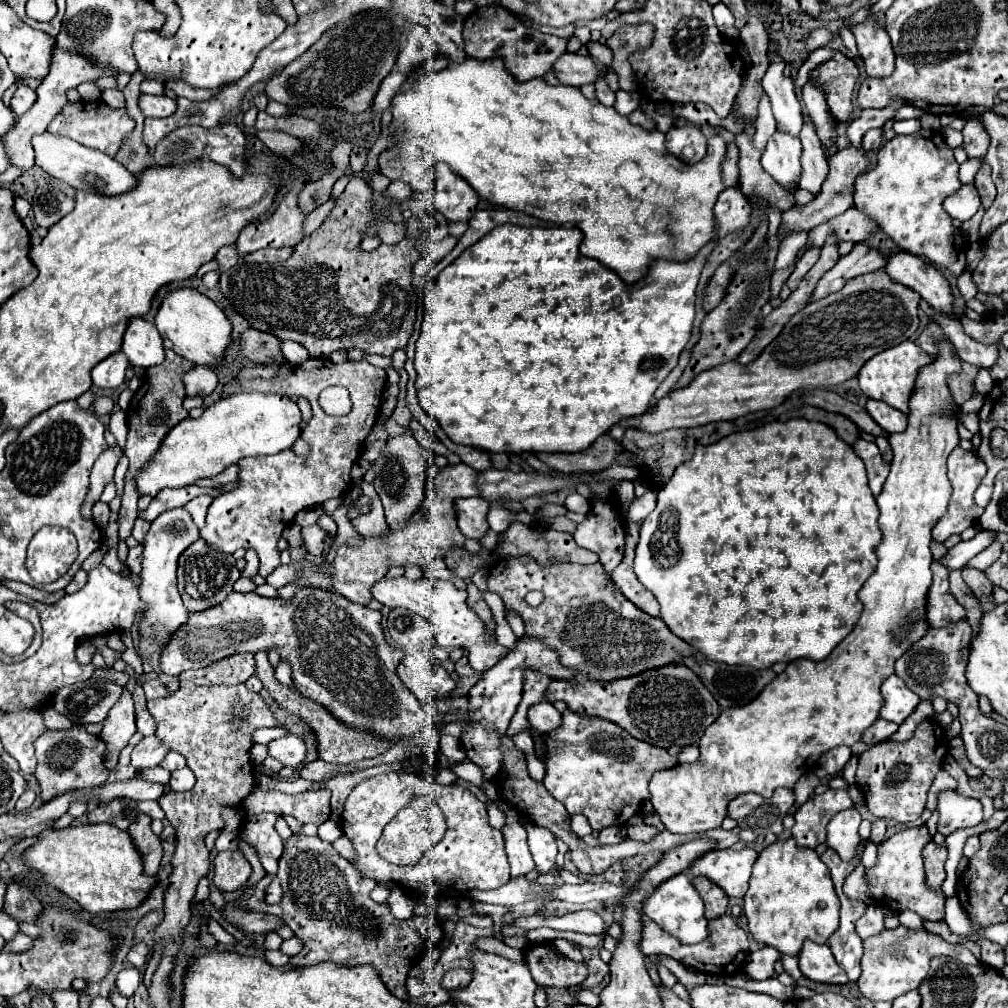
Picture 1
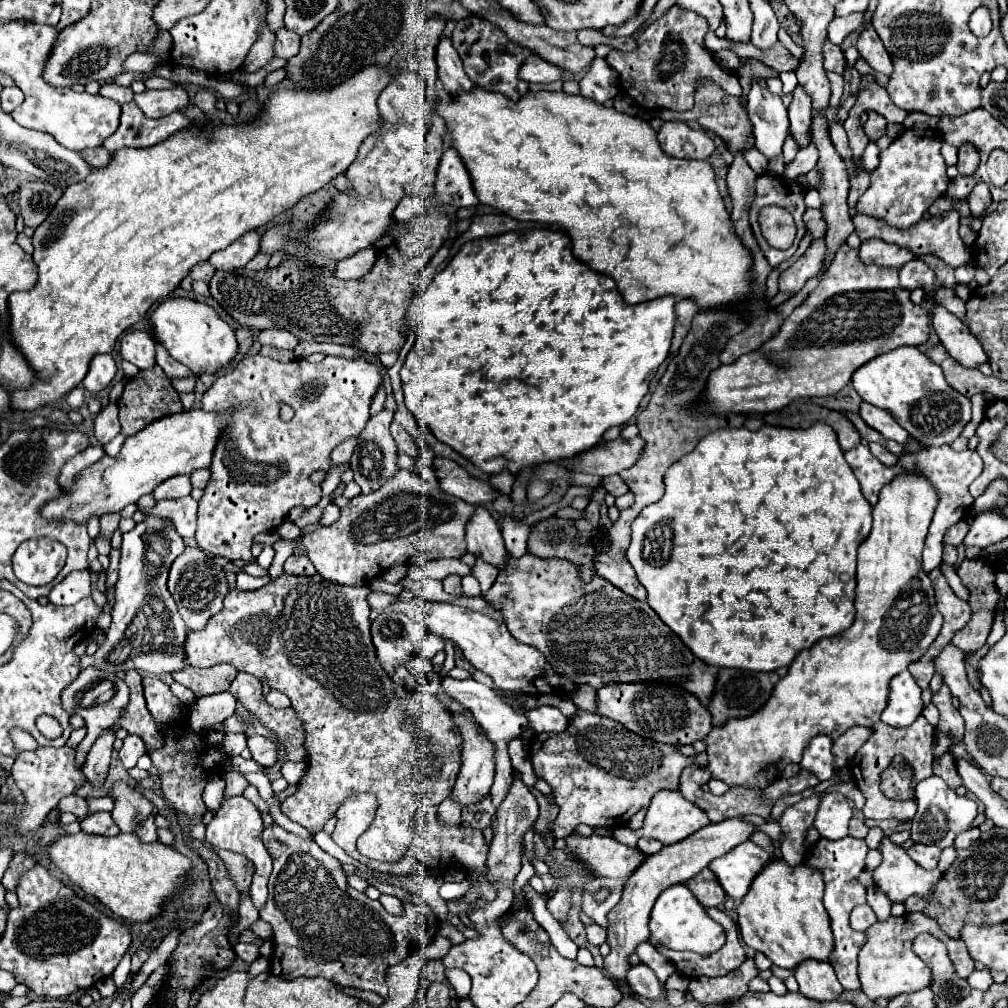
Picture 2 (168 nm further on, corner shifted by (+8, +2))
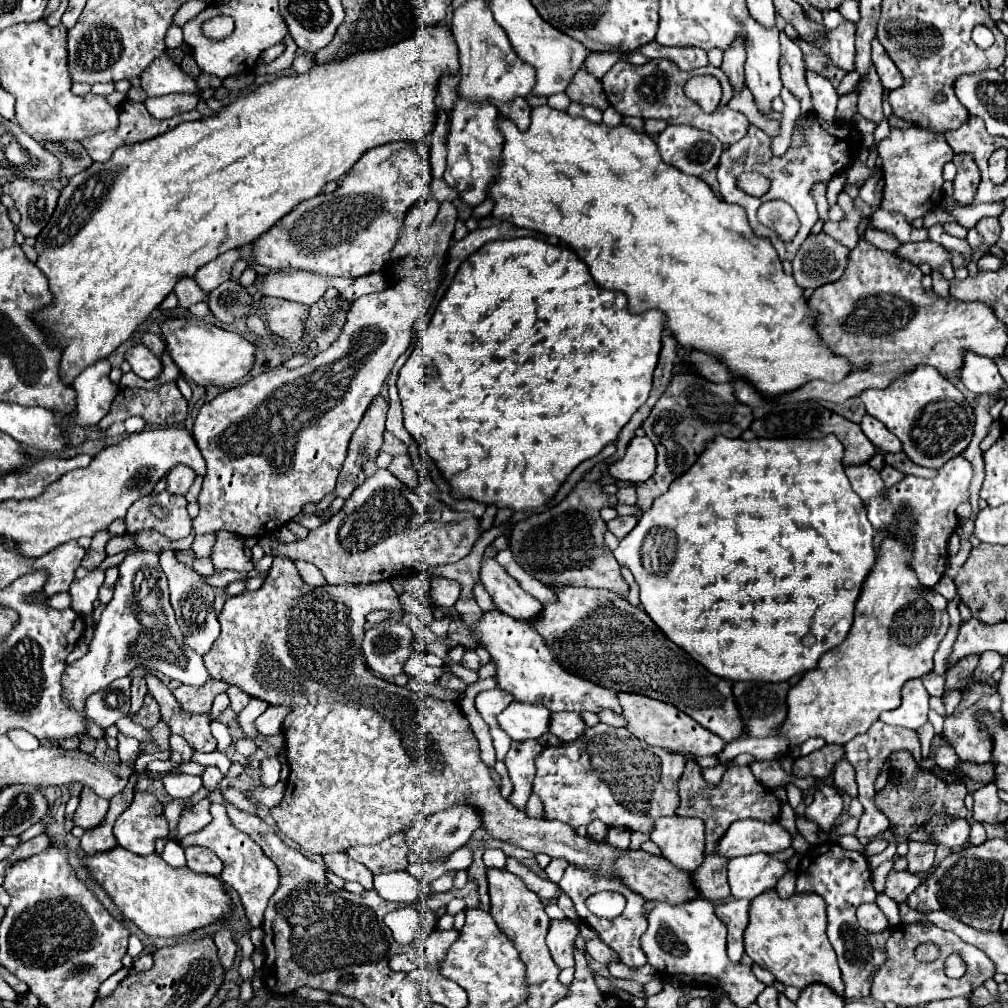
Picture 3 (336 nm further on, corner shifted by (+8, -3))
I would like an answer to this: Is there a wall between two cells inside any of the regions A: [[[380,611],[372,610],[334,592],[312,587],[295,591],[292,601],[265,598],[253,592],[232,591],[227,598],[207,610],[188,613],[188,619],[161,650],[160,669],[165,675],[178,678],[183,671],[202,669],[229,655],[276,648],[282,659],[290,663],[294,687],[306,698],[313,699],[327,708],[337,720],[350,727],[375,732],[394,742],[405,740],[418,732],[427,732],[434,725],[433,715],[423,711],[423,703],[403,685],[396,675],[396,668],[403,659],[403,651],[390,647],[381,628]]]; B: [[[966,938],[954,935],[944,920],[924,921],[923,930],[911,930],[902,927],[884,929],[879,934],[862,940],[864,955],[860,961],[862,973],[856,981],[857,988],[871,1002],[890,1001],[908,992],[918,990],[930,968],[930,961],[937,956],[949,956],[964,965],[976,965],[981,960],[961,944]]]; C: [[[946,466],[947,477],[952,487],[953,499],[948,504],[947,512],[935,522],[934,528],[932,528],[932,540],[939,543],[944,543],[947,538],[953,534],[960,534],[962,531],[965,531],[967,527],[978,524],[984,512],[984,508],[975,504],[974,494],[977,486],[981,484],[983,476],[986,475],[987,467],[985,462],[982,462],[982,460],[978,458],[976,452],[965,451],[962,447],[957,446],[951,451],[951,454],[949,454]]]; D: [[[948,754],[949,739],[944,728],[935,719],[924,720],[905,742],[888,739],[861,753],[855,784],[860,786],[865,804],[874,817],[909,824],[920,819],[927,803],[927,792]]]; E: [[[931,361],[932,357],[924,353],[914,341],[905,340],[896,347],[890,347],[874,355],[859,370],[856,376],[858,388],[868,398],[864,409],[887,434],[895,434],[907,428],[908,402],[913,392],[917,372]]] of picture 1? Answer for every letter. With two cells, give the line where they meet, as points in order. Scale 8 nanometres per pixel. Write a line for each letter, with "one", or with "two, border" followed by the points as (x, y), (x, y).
A: one
B: two, border (924, 929), (938, 934), (951, 943), (960, 943)
C: one
D: one
E: two, border (868, 399), (882, 400), (907, 414)

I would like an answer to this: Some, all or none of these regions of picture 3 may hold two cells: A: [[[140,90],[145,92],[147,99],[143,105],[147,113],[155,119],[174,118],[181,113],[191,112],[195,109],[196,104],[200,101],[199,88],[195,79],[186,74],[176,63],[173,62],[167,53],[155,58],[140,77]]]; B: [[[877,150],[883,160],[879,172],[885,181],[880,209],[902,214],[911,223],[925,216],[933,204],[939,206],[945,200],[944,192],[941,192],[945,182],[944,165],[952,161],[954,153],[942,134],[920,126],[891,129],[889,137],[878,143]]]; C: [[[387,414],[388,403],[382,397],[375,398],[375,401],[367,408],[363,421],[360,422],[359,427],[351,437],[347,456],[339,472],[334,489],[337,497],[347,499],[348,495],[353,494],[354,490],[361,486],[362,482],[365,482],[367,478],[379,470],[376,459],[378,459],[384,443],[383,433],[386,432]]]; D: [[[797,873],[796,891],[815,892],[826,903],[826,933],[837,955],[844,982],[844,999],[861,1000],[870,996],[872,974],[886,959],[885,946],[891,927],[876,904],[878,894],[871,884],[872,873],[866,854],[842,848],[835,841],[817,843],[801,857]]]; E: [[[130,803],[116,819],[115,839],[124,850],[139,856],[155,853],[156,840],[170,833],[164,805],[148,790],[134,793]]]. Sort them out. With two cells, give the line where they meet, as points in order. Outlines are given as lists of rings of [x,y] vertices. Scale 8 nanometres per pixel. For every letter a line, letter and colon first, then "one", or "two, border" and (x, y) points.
A: two, border (198, 95), (169, 92), (163, 95), (147, 97)
B: one
C: one
D: two, border (875, 903), (863, 902), (855, 911), (856, 921), (864, 929), (872, 932), (889, 929)
E: one

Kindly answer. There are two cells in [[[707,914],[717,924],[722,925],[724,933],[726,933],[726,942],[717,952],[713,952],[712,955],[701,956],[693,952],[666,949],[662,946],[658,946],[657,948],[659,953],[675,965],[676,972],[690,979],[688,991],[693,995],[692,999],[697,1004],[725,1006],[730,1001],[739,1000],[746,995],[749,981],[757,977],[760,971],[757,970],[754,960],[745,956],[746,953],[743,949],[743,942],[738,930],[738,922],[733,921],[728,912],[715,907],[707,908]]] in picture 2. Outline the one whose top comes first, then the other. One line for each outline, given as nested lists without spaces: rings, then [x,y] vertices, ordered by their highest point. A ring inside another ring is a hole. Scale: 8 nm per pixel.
[[[715,907],[707,908],[707,914],[717,924],[722,925],[724,933],[726,933],[726,942],[717,952],[713,952],[712,955],[701,956],[693,952],[657,947],[659,953],[675,965],[676,972],[690,980],[704,976],[709,978],[724,977],[724,975],[739,969],[746,959],[738,930],[738,922],[733,921],[728,912]]]
[[[746,958],[739,969],[724,977],[697,977],[689,980],[688,991],[697,1004],[725,1006],[747,994],[751,979],[758,976],[752,958]]]

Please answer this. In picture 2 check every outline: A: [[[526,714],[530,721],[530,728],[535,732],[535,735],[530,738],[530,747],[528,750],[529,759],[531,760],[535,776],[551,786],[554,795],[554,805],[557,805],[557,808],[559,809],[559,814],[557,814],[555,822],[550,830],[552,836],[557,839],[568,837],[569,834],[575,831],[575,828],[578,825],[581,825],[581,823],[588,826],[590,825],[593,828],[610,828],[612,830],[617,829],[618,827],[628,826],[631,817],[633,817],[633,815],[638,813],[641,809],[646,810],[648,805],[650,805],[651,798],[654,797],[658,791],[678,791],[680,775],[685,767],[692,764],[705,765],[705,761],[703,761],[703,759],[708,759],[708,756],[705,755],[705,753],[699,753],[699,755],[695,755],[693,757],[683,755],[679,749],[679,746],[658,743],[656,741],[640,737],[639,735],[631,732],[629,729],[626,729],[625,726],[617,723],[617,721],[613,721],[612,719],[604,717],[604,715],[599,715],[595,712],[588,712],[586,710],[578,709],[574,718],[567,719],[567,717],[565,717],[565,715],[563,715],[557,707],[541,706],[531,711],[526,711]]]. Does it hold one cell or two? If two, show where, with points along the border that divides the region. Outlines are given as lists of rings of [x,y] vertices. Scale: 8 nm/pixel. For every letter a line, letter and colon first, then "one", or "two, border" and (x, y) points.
A: two, border (570, 719), (566, 728), (560, 732), (535, 734)

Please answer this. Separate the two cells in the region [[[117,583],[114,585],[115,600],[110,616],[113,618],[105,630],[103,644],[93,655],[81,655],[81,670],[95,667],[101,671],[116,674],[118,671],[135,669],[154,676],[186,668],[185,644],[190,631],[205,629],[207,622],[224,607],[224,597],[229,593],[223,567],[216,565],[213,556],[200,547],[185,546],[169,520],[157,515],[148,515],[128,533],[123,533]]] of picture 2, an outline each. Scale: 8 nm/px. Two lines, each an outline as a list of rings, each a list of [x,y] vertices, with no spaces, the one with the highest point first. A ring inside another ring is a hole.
[[[148,515],[128,533],[123,533],[115,600],[110,616],[113,618],[105,630],[103,644],[93,655],[81,655],[81,670],[95,667],[116,674],[135,669],[154,676],[186,668],[185,644],[188,627],[179,615],[177,604],[168,590],[170,567],[185,550],[185,543],[169,520]]]
[[[185,547],[173,561],[168,573],[168,590],[177,604],[179,615],[188,630],[205,629],[207,622],[224,607],[224,597],[229,593],[223,567],[216,565],[213,556],[203,552],[200,547]]]

